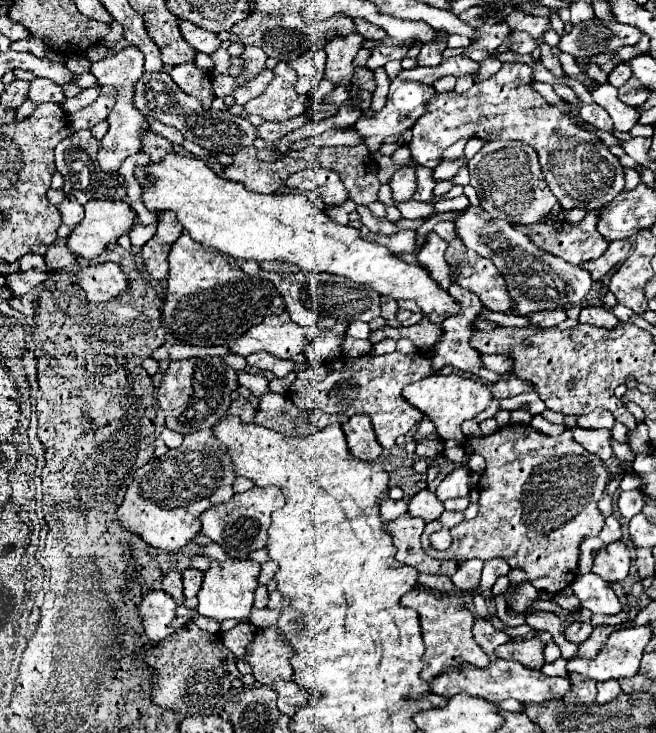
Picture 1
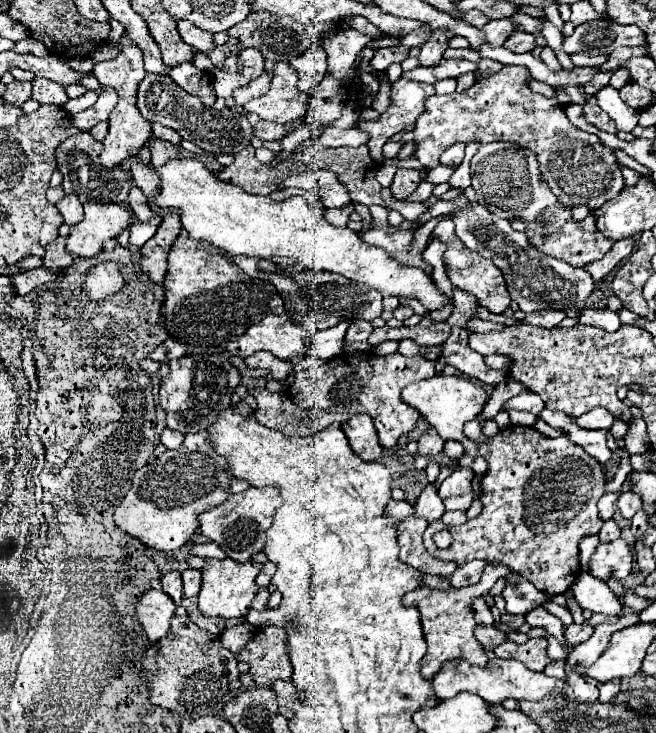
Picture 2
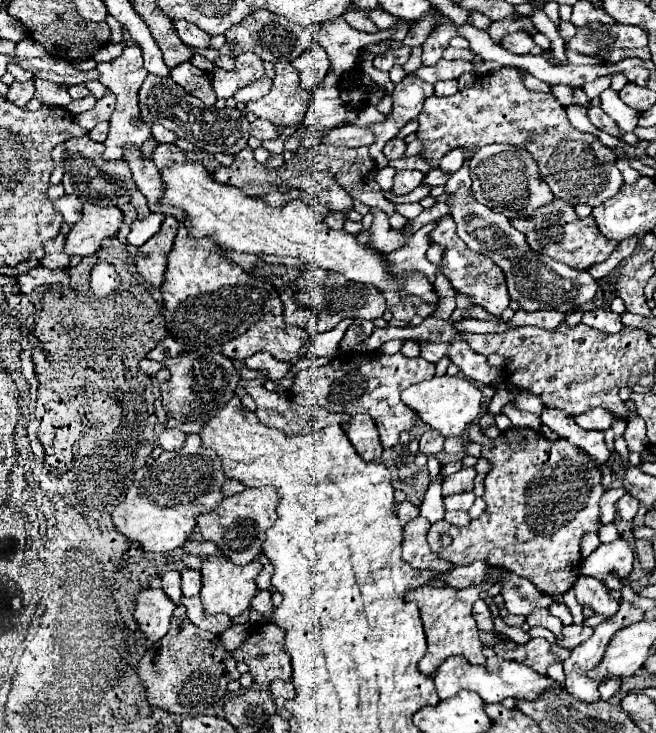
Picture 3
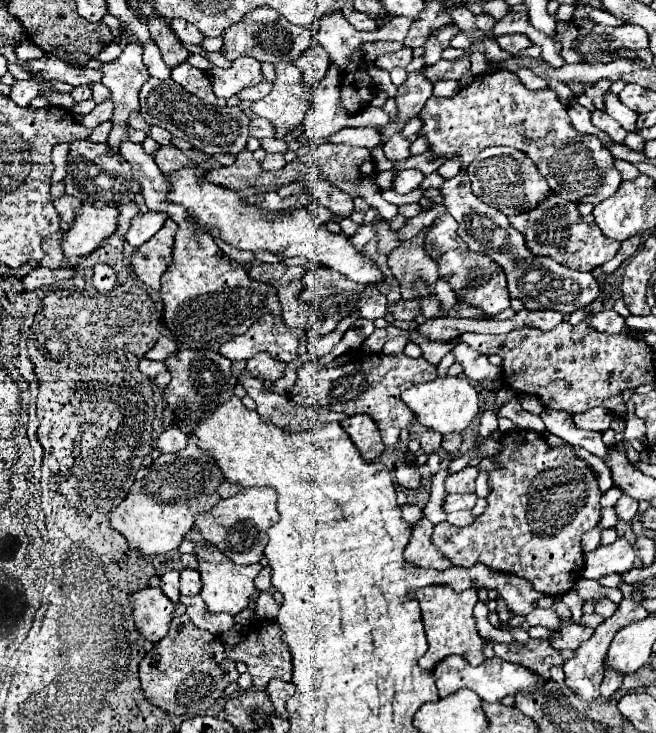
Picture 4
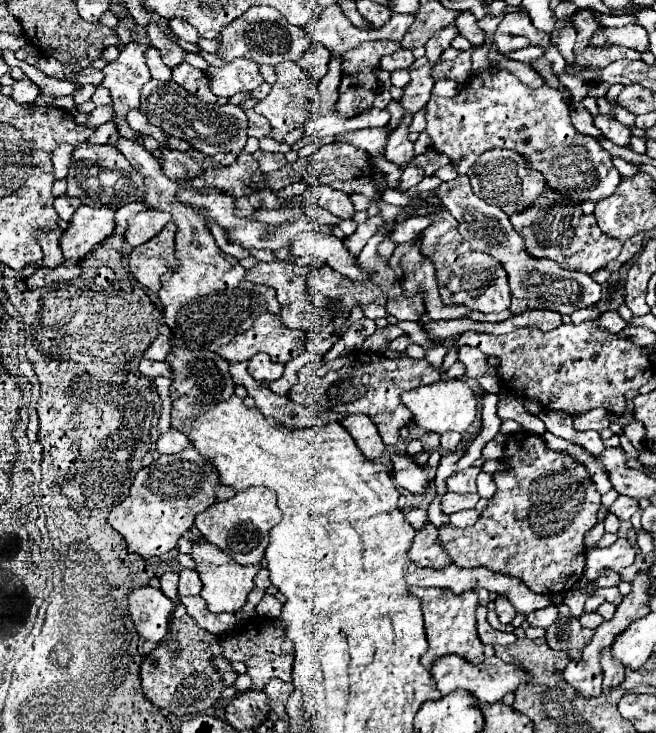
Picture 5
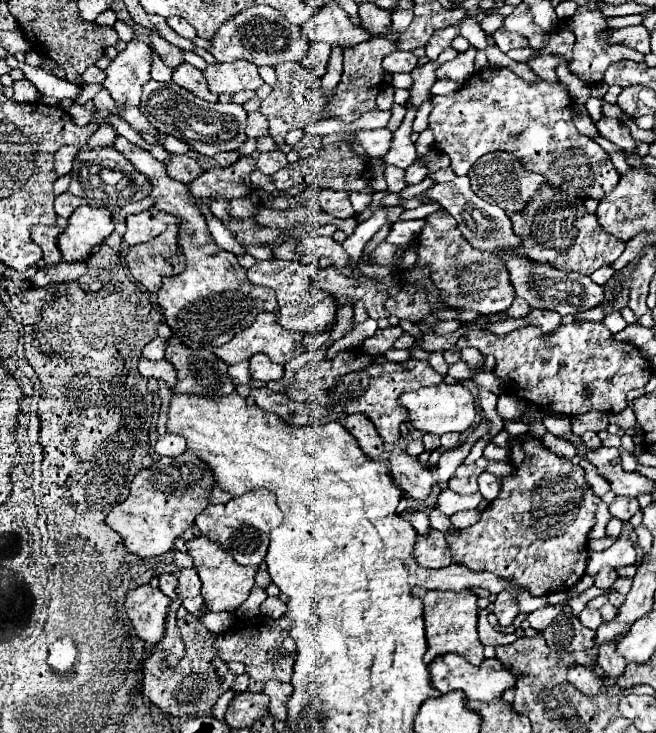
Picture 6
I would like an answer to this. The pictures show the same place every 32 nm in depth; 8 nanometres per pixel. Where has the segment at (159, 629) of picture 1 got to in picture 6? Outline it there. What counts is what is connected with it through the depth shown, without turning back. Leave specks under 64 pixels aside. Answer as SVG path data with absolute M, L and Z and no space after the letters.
M138 586L126 594L128 618L144 642L158 644L164 638L164 618L168 614L168 604L168 596L152 586Z

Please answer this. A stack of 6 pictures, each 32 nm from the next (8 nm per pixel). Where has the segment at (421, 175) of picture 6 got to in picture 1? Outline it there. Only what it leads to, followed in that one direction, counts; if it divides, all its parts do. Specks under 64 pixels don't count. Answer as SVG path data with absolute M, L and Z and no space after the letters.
M400 168L400 170L396 170L394 176L390 178L390 188L392 188L394 202L412 200L414 192L416 192L414 168Z

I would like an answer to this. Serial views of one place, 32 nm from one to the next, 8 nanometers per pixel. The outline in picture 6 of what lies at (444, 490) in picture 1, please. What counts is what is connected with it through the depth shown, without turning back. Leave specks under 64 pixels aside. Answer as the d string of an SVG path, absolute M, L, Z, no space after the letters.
M458 466L452 478L448 480L448 488L458 494L478 492L478 484L476 484L478 474L480 474L478 466Z

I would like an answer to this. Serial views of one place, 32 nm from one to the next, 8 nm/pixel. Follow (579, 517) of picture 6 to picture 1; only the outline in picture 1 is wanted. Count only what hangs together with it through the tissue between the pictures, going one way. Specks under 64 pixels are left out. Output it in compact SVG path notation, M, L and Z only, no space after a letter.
M510 424L500 428L490 436L470 438L468 446L474 454L484 456L486 470L478 482L480 492L480 512L474 520L464 520L456 528L450 528L452 546L448 550L434 550L430 546L430 534L440 530L442 524L432 520L426 524L422 532L422 550L432 558L446 560L464 560L464 558L504 558L512 568L522 568L536 586L536 590L544 592L560 592L572 584L576 578L580 544L586 538L594 538L604 528L604 516L598 510L598 500L604 494L606 484L612 478L610 468L598 458L590 454L582 444L572 438L570 430L564 430L560 436L546 436L532 426L526 424Z

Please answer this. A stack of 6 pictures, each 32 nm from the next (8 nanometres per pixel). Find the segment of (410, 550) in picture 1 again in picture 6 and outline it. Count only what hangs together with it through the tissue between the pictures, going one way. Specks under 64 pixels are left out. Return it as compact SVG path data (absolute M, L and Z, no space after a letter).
M430 528L428 534L416 536L416 548L412 550L412 558L424 568L444 568L452 564L444 536L434 528Z

